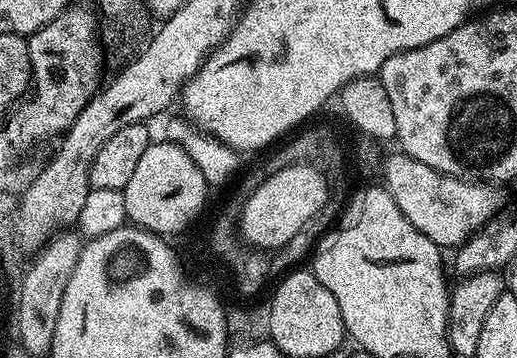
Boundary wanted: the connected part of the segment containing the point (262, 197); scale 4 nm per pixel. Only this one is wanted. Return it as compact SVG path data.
M294 165L293 167L285 167L285 171L277 171L275 175L269 175L269 179L265 179L265 183L261 183L261 187L257 187L257 191L253 191L253 195L249 195L249 199L239 210L239 236L246 244L264 251L276 251L289 239L296 235L300 230L307 217L312 216L315 209L319 208L320 202L324 199L324 192L329 188L329 181L324 174L315 169L311 165Z

